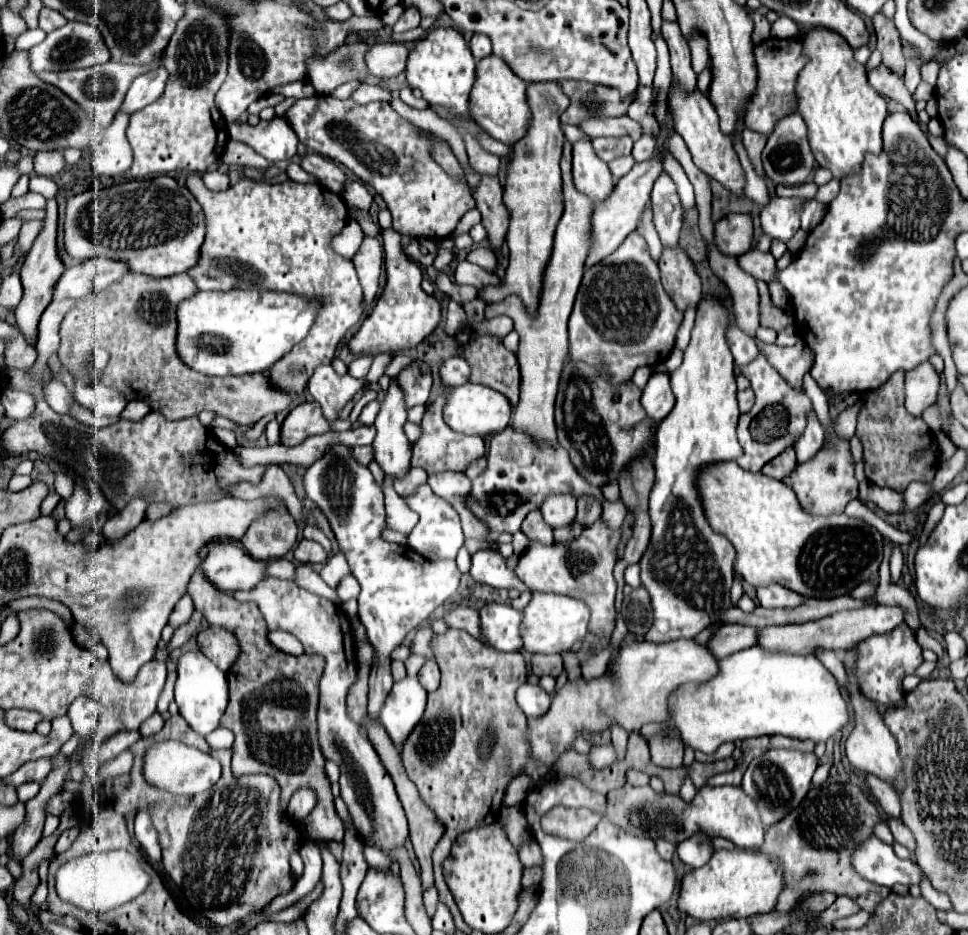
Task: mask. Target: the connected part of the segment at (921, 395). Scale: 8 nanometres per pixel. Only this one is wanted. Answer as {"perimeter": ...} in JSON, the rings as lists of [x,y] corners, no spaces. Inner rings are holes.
{"perimeter":[[[930,362],[916,366],[906,372],[906,410],[912,416],[922,416],[922,412],[936,404],[940,390],[940,376]]]}

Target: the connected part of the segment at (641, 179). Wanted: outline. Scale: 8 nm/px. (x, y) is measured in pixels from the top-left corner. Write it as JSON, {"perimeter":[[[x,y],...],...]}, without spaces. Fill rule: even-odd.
{"perimeter":[[[646,160],[646,162],[638,162],[634,164],[634,168],[622,176],[618,182],[616,182],[616,192],[594,206],[592,210],[592,252],[588,252],[588,260],[586,260],[586,268],[594,266],[596,262],[604,260],[606,256],[610,256],[620,244],[622,240],[636,230],[638,226],[638,220],[642,216],[642,210],[644,206],[650,202],[650,192],[652,192],[652,184],[654,180],[664,172],[660,160]]]}

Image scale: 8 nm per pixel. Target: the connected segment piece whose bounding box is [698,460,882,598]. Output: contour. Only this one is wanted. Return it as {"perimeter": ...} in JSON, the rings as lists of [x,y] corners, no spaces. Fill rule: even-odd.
{"perimeter":[[[734,460],[708,464],[708,468],[700,472],[698,488],[708,524],[712,524],[716,532],[724,534],[736,550],[734,572],[754,588],[776,582],[802,594],[804,598],[836,598],[850,594],[858,584],[878,576],[878,566],[882,562],[882,534],[862,520],[846,514],[810,516],[802,512],[792,488],[784,486],[780,480],[764,476],[762,472],[746,472]]]}

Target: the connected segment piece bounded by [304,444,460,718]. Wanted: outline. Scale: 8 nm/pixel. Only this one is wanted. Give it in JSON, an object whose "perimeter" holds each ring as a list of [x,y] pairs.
{"perimeter":[[[332,444],[322,460],[310,464],[304,472],[304,492],[328,518],[338,548],[362,588],[358,596],[358,616],[368,630],[368,638],[380,660],[380,666],[370,672],[368,716],[378,718],[392,688],[388,654],[400,646],[408,632],[424,624],[426,618],[458,590],[460,570],[454,560],[432,564],[418,552],[412,552],[412,548],[382,540],[382,530],[386,530],[382,488],[376,484],[368,466],[356,462],[350,446]]]}

